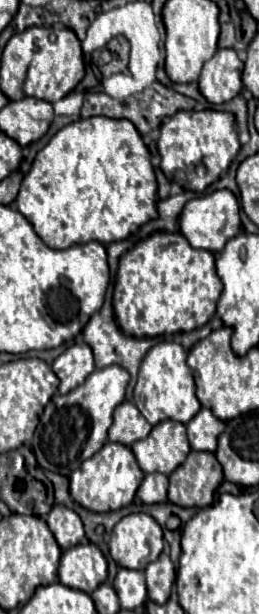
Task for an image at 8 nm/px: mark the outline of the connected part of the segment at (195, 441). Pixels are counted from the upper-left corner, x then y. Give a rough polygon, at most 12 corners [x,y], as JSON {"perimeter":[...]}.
{"perimeter":[[201,409],[189,423],[187,435],[195,451],[217,449],[225,429],[209,409]]}

